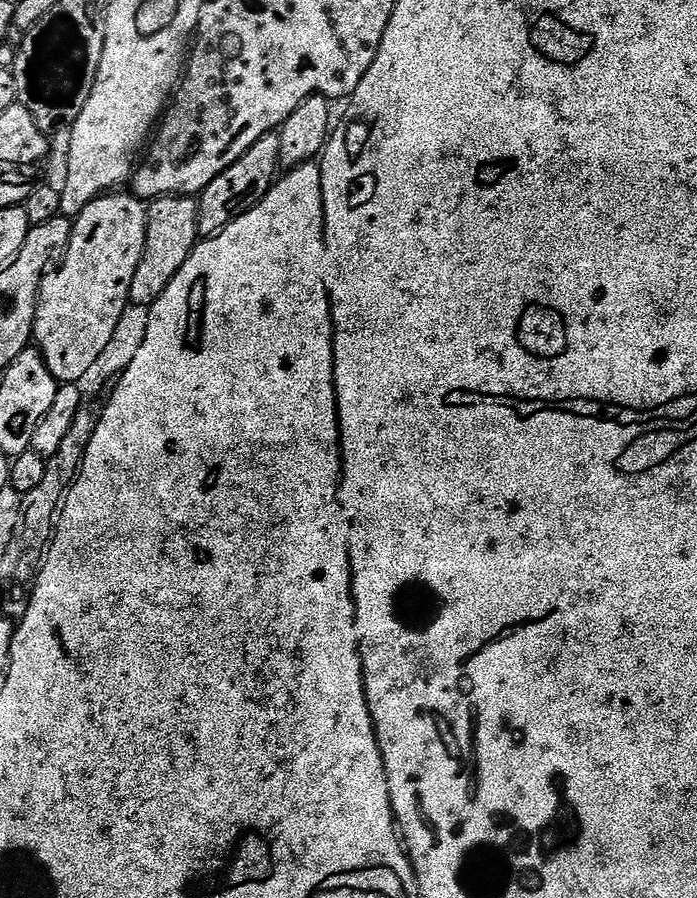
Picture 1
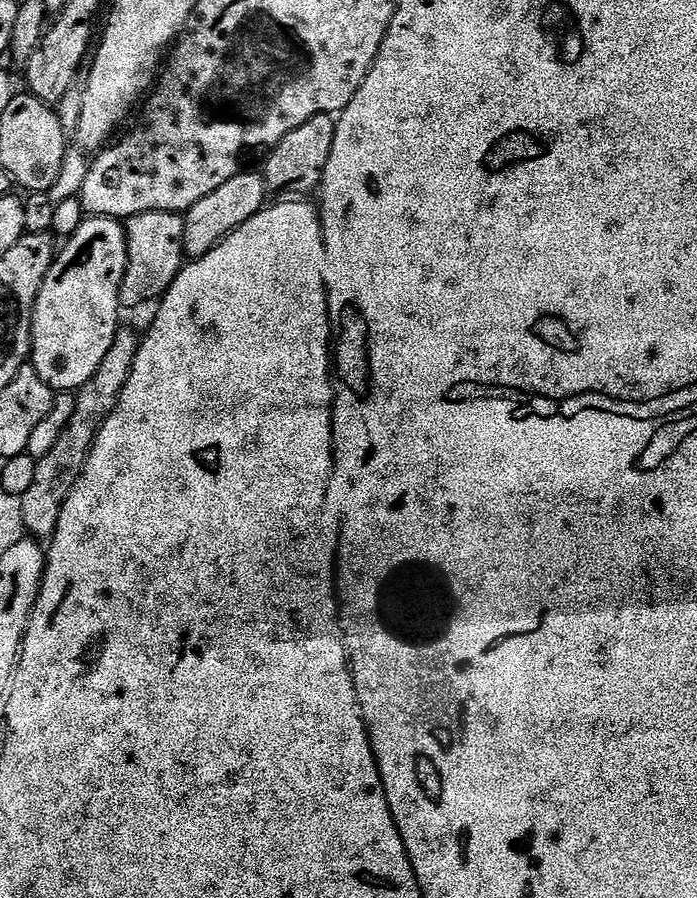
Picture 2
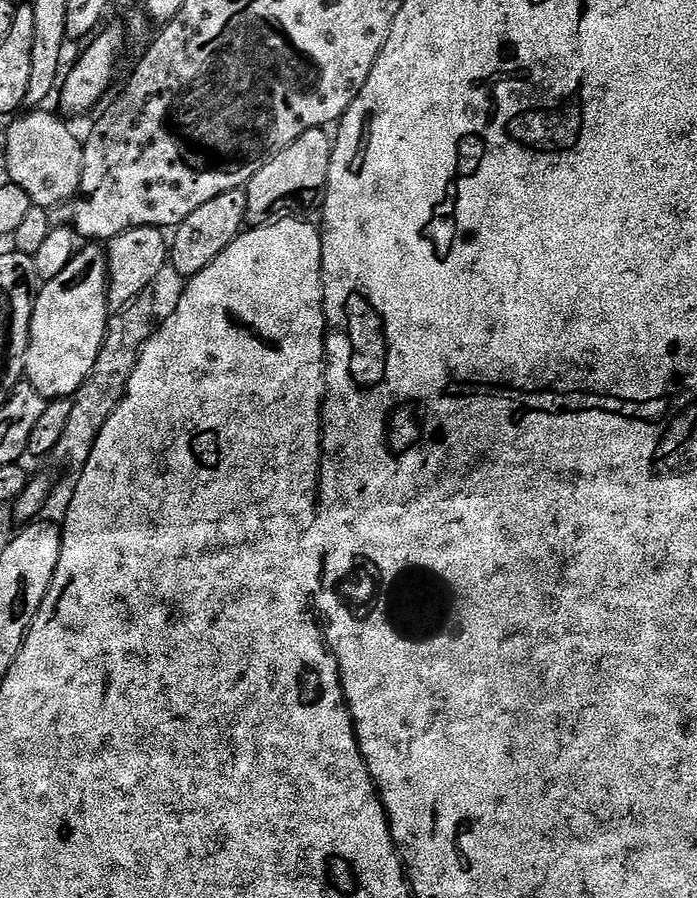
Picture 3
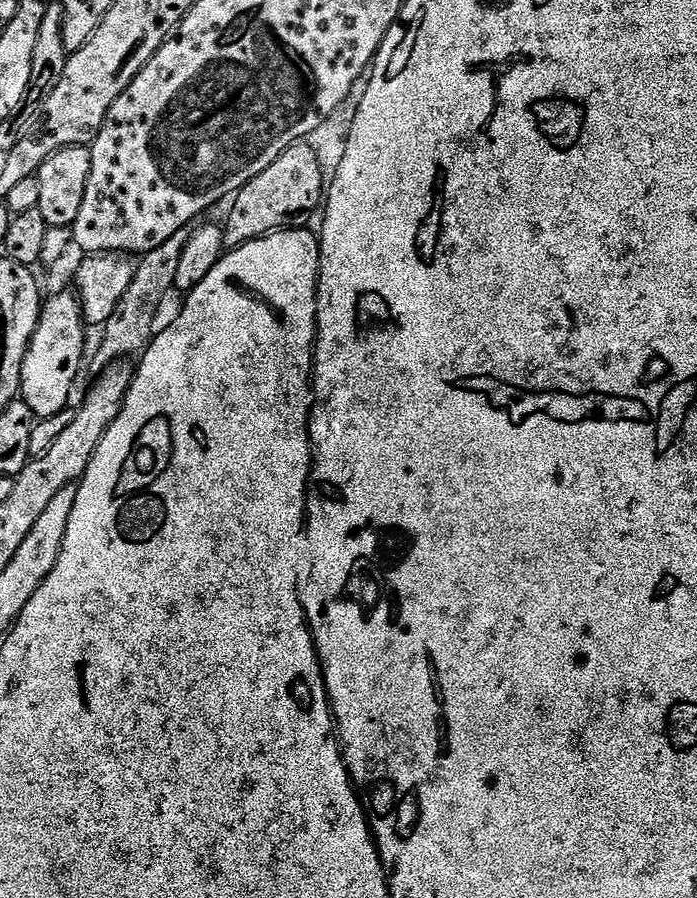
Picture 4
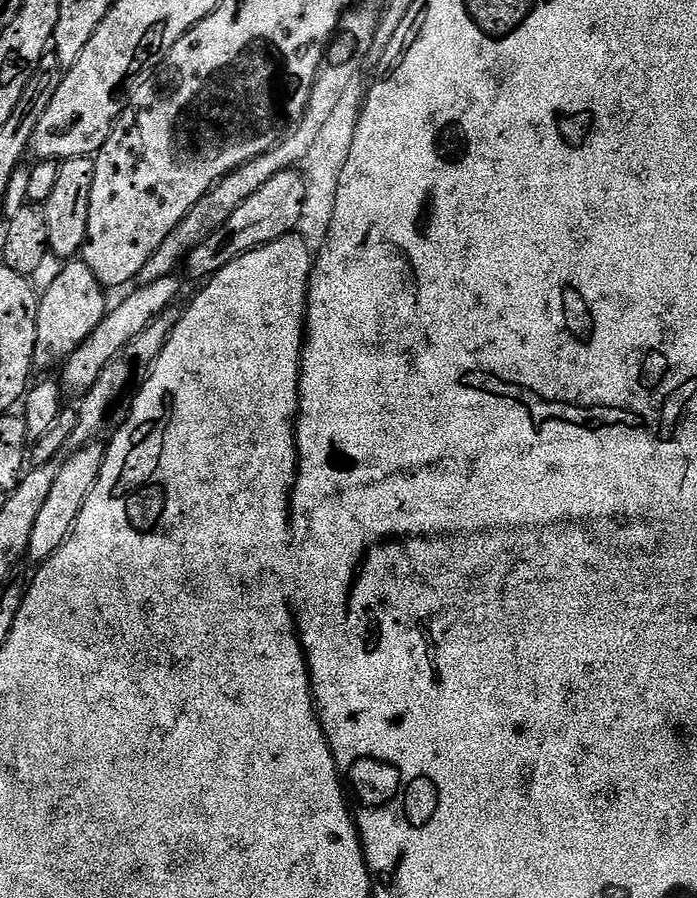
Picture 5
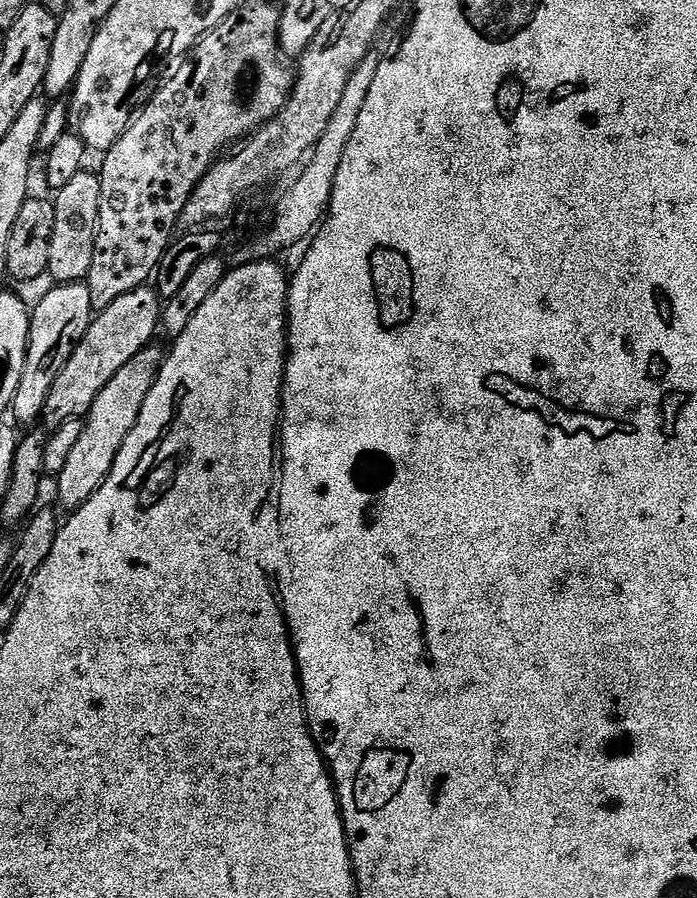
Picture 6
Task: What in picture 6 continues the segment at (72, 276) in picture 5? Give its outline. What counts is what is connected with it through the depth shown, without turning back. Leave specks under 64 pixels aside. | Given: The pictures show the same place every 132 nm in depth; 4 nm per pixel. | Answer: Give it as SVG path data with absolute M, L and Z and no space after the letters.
M87 283L56 284L50 294L46 294L46 298L42 298L42 302L31 309L30 315L32 325L28 335L26 362L22 366L22 382L18 382L18 390L10 409L11 419L17 425L32 424L35 420L37 423L43 417L46 398L50 398L50 386L54 386L54 378L62 374L62 366L66 366L70 354L74 354L78 342L82 342L90 326L94 309Z

